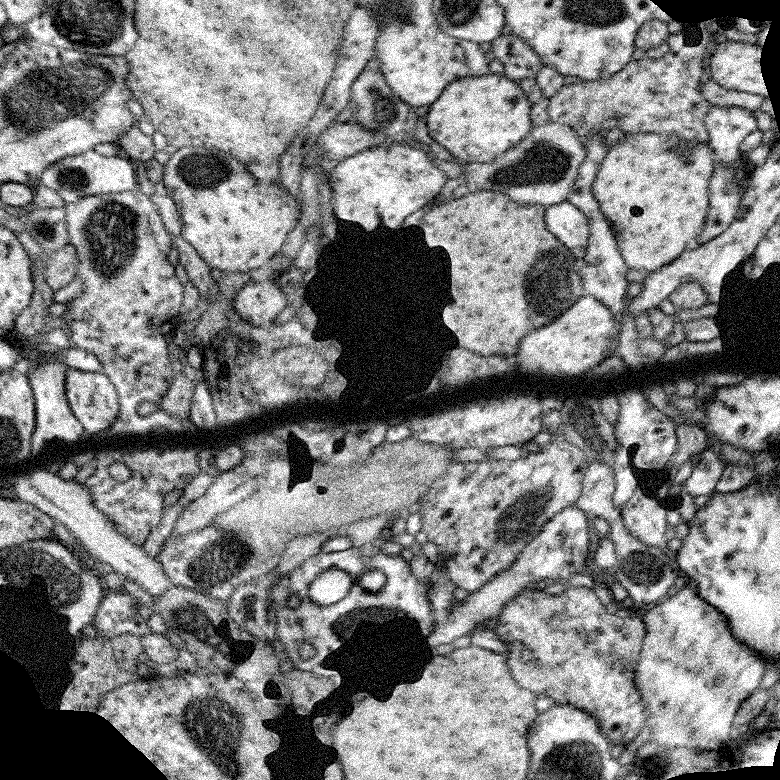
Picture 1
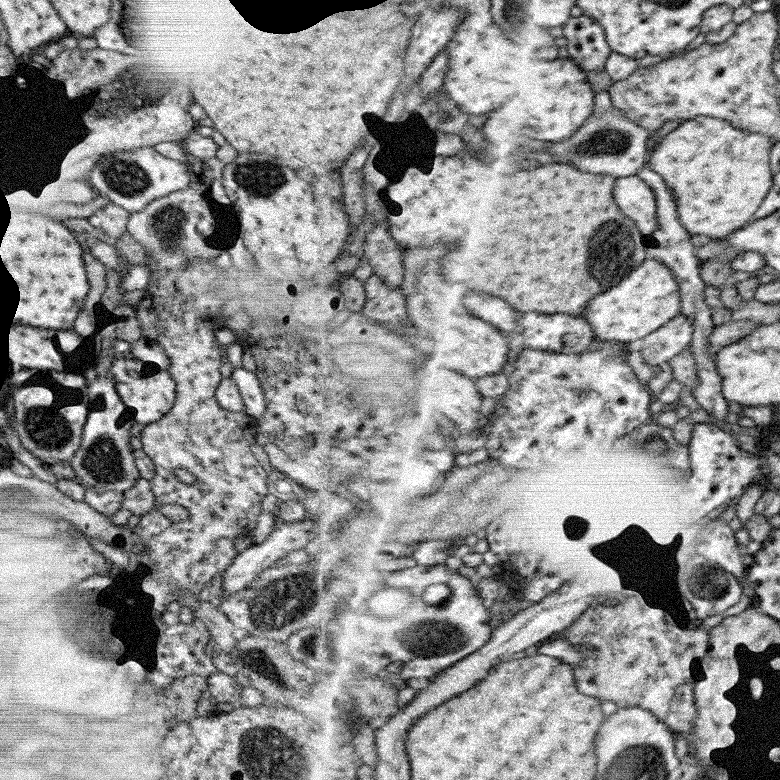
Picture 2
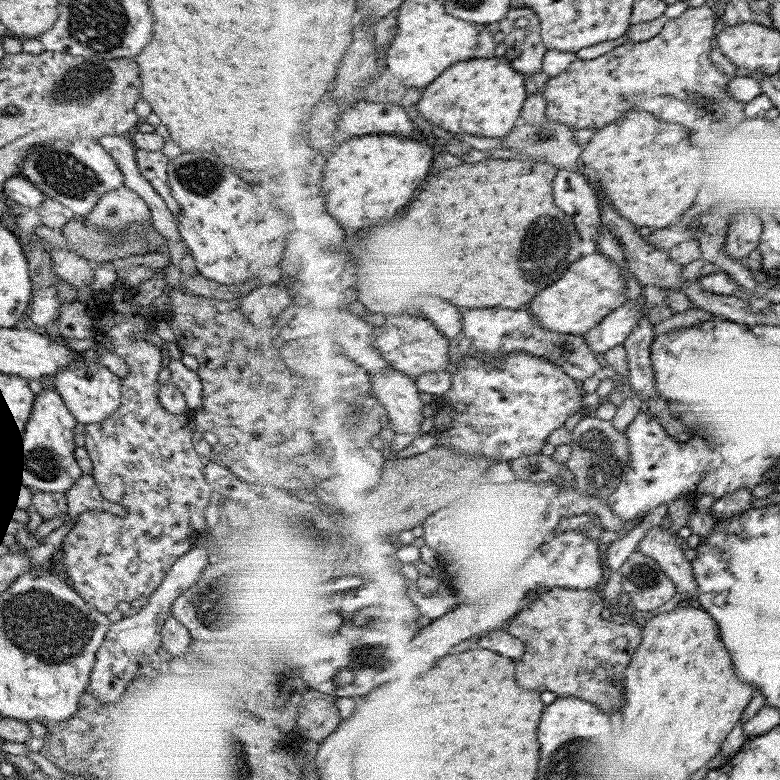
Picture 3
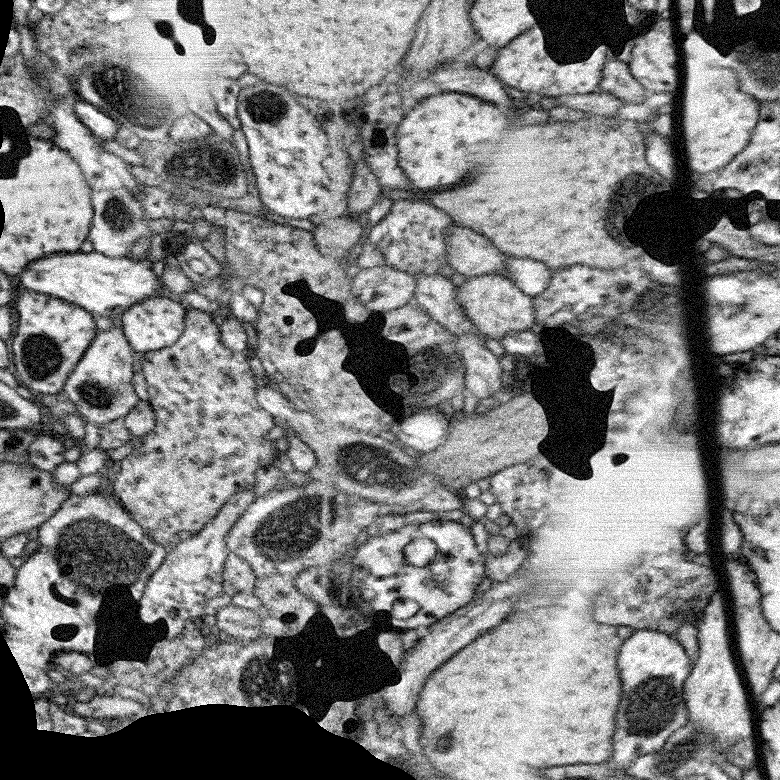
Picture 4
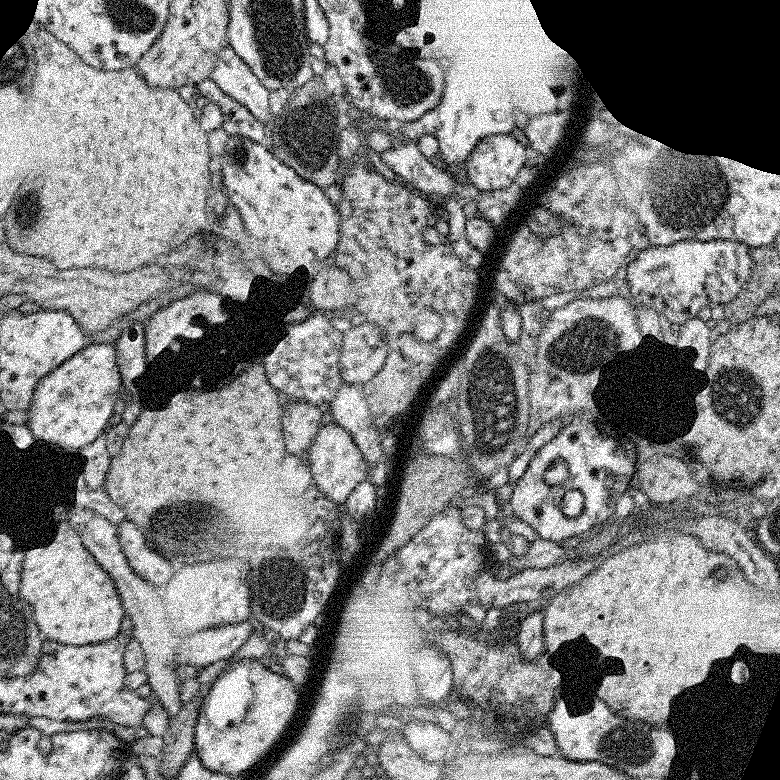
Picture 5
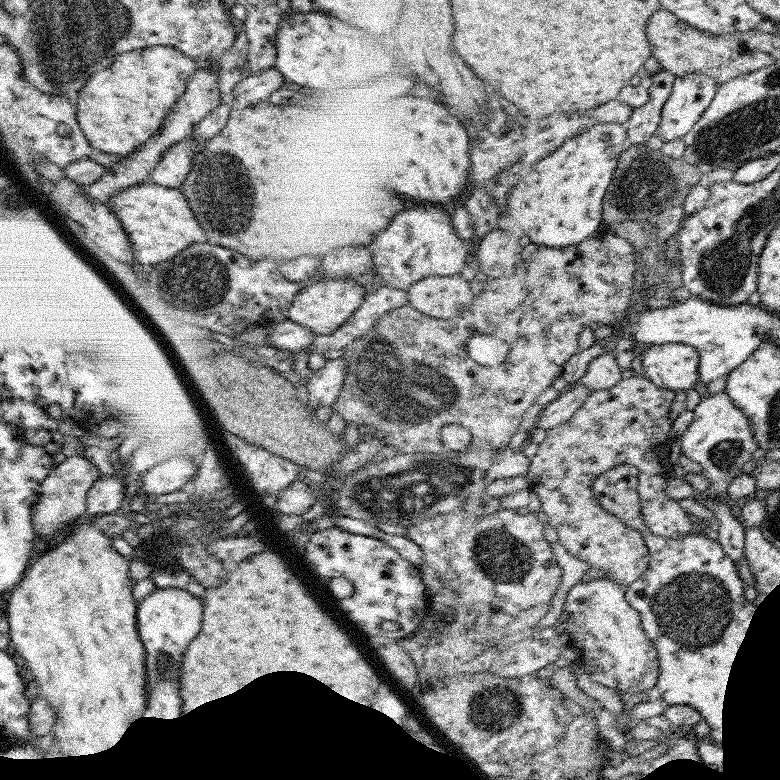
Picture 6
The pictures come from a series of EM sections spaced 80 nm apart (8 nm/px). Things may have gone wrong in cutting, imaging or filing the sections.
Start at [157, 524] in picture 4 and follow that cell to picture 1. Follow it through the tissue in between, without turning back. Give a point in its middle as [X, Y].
[130, 302]

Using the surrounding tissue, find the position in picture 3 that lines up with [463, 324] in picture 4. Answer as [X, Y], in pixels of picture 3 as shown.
[391, 369]

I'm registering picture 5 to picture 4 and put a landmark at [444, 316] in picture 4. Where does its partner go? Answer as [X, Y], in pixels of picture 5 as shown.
[366, 414]

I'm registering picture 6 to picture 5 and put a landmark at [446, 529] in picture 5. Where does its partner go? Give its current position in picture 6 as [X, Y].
[279, 477]

